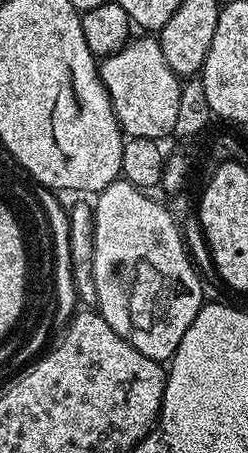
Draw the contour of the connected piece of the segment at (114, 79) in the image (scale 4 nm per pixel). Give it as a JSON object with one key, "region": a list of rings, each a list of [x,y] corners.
{"region":[[[147,36],[144,42],[132,41],[124,50],[102,59],[99,79],[111,97],[119,127],[127,138],[153,138],[163,140],[177,124],[177,100],[181,80],[165,64],[158,41]]]}

